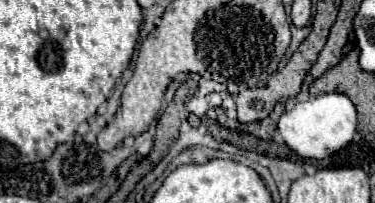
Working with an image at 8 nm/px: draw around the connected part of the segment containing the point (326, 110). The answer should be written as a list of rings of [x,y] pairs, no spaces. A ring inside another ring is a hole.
[[[331,92],[331,94],[319,94],[307,102],[297,104],[291,112],[285,112],[279,118],[277,130],[281,132],[285,144],[295,150],[303,158],[315,158],[321,160],[341,148],[345,148],[357,130],[357,110],[349,96]]]

